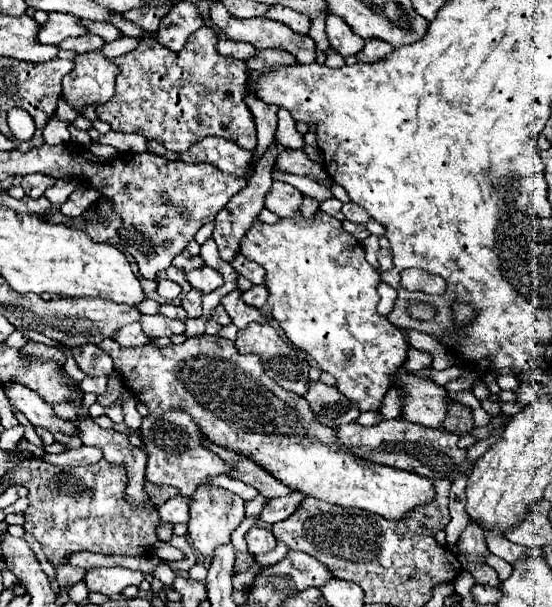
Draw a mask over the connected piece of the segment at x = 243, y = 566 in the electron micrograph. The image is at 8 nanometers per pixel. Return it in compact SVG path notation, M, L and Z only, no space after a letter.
M239 552L237 560L235 560L235 574L239 572L247 572L251 566L255 564L255 556L249 552Z

